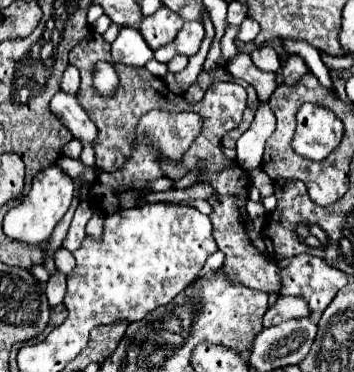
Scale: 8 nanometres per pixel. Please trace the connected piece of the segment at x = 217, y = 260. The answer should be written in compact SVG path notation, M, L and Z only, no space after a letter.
M213 253L207 261L205 261L205 265L203 265L203 271L199 271L199 275L197 275L197 279L201 279L201 277L205 277L211 269L219 269L221 265L223 265L223 259L225 259L225 255L223 253Z

